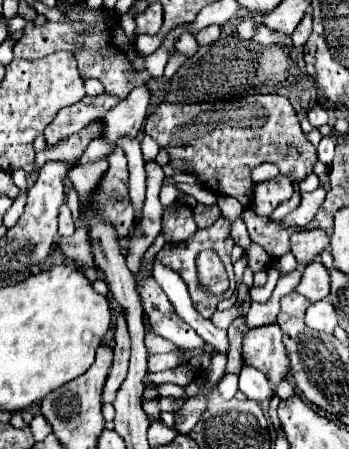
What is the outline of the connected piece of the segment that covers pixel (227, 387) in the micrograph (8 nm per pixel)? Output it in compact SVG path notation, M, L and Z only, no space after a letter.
M225 375L221 381L219 381L219 387L221 387L221 395L223 399L233 399L235 393L237 393L237 375Z

